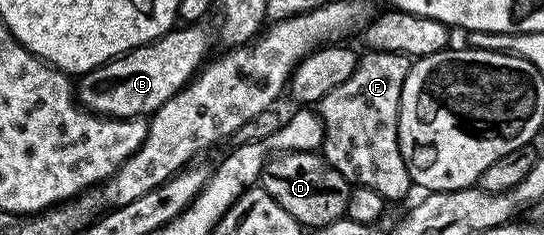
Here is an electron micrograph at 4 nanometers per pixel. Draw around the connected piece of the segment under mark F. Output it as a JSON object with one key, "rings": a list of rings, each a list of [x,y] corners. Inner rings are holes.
{"rings":[[[368,50],[366,54],[359,55],[359,64],[357,69],[353,69],[353,77],[337,85],[337,89],[329,89],[329,93],[325,93],[325,97],[317,104],[325,129],[321,154],[326,163],[337,169],[337,173],[341,173],[341,177],[345,177],[355,187],[373,189],[381,193],[384,201],[403,199],[413,191],[413,184],[399,148],[399,106],[401,89],[405,85],[405,77],[409,77],[412,60],[401,53],[388,51]]]}

